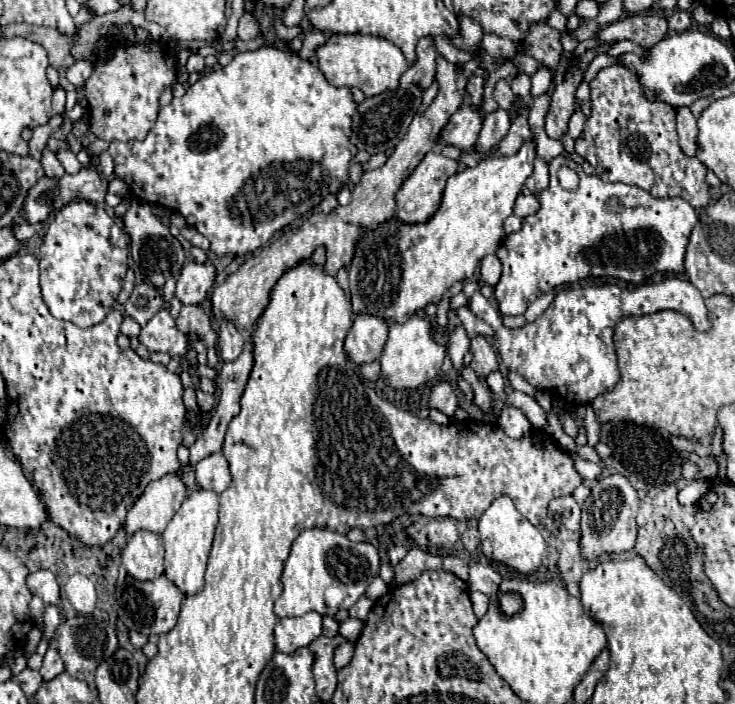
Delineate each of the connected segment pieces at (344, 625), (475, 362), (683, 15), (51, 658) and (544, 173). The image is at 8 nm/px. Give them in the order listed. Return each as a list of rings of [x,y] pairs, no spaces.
[[[346,619],[346,621],[340,623],[340,635],[346,637],[348,641],[354,641],[354,639],[360,635],[362,627],[364,627],[364,625],[362,625],[360,621],[356,621],[356,619]]]
[[[482,335],[470,337],[470,351],[474,355],[470,367],[476,371],[478,377],[484,379],[490,371],[498,369],[498,353],[486,337],[482,337]]]
[[[676,9],[676,11],[668,17],[668,29],[670,29],[670,31],[680,33],[680,31],[686,31],[690,25],[692,25],[692,17],[690,17],[690,13],[686,13],[686,11]]]
[[[50,645],[44,655],[44,663],[40,667],[40,675],[44,677],[44,681],[50,681],[50,679],[58,677],[62,671],[64,671],[64,661],[62,661],[56,645]]]
[[[536,157],[534,161],[534,173],[526,179],[526,187],[534,195],[540,195],[540,191],[548,187],[548,163],[542,161],[540,157]]]

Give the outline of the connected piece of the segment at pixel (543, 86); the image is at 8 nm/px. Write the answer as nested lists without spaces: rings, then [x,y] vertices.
[[[540,67],[540,69],[532,75],[532,91],[530,91],[530,95],[532,95],[532,97],[544,95],[546,89],[552,85],[552,77],[554,77],[554,71],[552,71],[552,69]]]

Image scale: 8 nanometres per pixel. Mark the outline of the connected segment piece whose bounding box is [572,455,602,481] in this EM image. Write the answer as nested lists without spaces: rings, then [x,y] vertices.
[[[572,455],[572,457],[574,457],[574,463],[576,463],[576,469],[578,469],[578,473],[580,473],[584,479],[588,479],[588,481],[594,481],[594,479],[598,479],[598,477],[600,477],[602,469],[600,469],[596,463],[584,461],[584,459],[576,457],[576,455]]]

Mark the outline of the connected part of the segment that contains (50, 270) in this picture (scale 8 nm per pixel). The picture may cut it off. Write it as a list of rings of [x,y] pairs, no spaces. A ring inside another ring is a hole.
[[[84,199],[62,207],[48,225],[40,247],[40,287],[50,313],[78,327],[100,323],[122,289],[128,271],[128,245],[128,233],[102,207]]]

